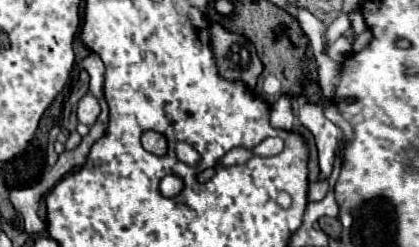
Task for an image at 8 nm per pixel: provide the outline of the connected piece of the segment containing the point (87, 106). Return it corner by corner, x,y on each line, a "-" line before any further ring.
86,93
78,103
78,121
84,125
94,125
100,115
100,105
92,93

